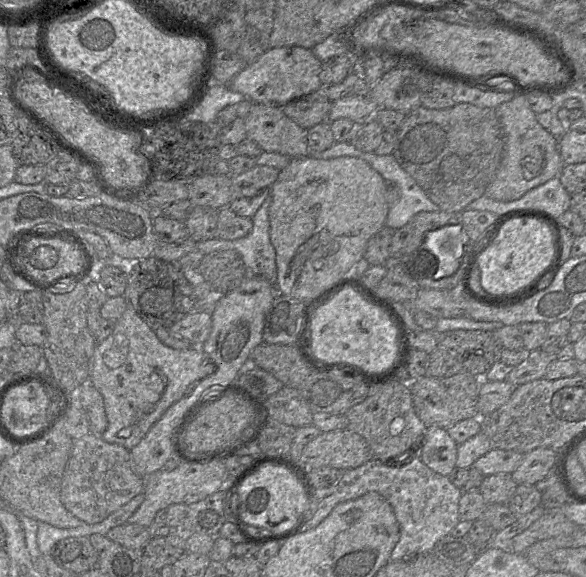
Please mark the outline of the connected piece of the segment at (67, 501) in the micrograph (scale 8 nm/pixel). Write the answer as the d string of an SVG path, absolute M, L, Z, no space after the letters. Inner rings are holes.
M92 433L74 440L62 479L60 499L65 508L76 518L86 524L100 523L138 494L143 493L143 490L144 478L133 470L130 450L118 444L108 443Z

